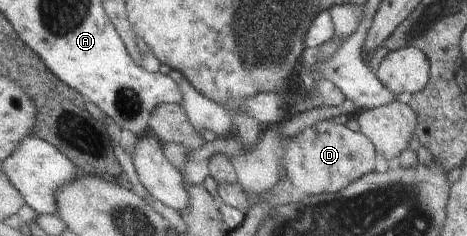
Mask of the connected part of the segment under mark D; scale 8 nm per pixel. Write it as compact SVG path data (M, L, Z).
M335 119L323 120L314 128L292 137L288 149L287 175L297 189L309 195L335 193L375 172L377 154L375 144L362 131L351 131L344 122Z

